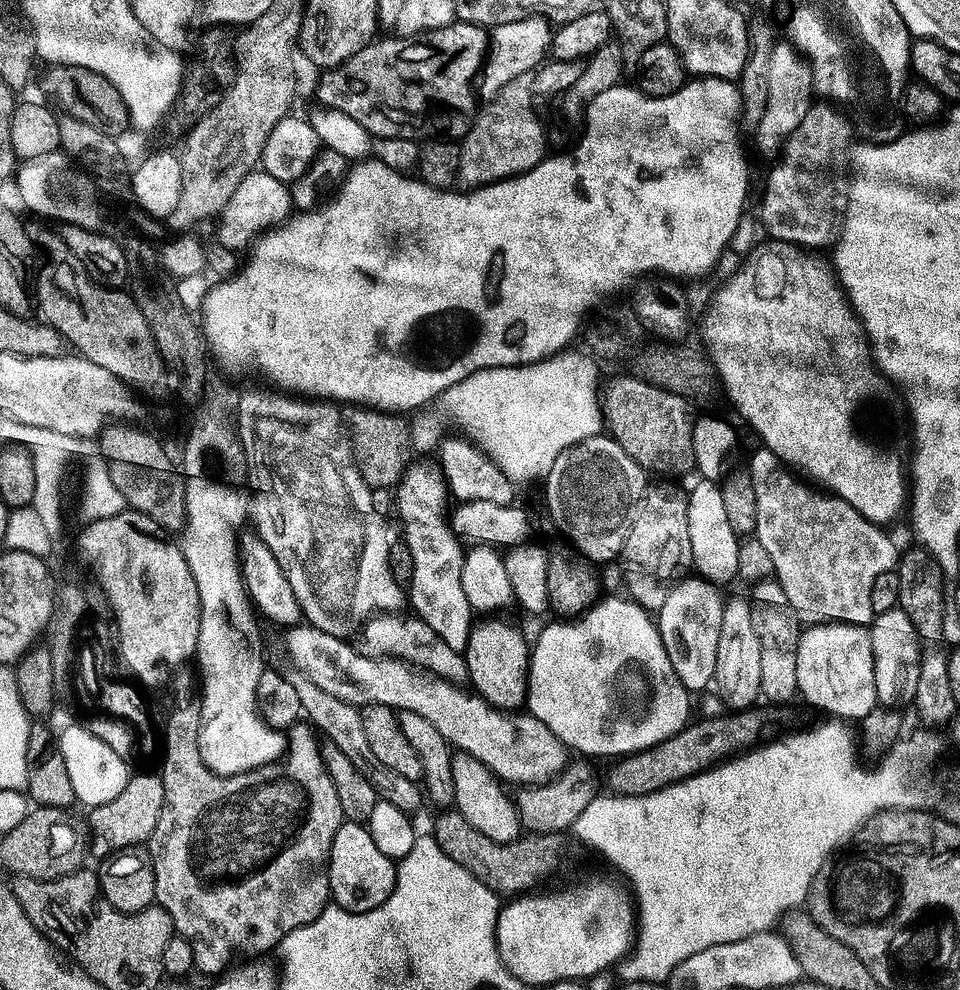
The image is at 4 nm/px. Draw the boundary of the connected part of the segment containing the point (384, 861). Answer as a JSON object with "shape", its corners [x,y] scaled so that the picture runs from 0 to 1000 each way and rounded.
{"shape":[[[359,830],[354,835],[352,846],[348,846],[342,878],[349,916],[361,921],[369,923],[389,921],[413,902],[414,870],[407,869],[402,863],[398,863],[398,859],[394,859],[394,855],[390,855],[390,846],[378,831]]]}

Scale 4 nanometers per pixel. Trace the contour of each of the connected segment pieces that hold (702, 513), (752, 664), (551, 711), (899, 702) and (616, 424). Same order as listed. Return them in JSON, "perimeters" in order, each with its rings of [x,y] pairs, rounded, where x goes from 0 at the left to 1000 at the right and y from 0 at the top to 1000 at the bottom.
{"perimeters":[[[[734,484],[728,488],[718,498],[716,513],[722,573],[732,585],[753,592],[769,583],[771,543],[760,531],[751,492],[745,486]]],[[[767,602],[754,611],[752,634],[748,647],[747,677],[744,695],[758,717],[771,720],[789,714],[794,707],[794,657],[790,640],[785,640],[783,612],[778,605]]],[[[642,602],[635,603],[634,606],[632,604],[626,605],[624,609],[609,618],[606,624],[573,631],[559,646],[556,646],[556,654],[552,659],[549,718],[557,727],[569,732],[588,751],[588,755],[597,761],[605,760],[608,764],[640,764],[639,766],[663,764],[667,760],[684,756],[698,745],[702,745],[706,740],[711,739],[722,726],[722,700],[718,699],[707,687],[706,682],[703,681],[702,675],[699,673],[698,662],[694,659],[694,653],[691,652],[691,646],[680,623],[657,605],[649,605],[645,606]]],[[[935,612],[923,620],[911,623],[906,631],[908,656],[910,657],[910,689],[915,697],[915,708],[927,715],[949,712],[956,701],[958,664],[960,652],[952,636],[952,628]]],[[[655,378],[642,380],[628,389],[627,411],[636,443],[642,444],[672,478],[684,477],[688,483],[708,483],[704,481],[722,476],[725,468],[721,449],[723,412],[717,405]]]]}

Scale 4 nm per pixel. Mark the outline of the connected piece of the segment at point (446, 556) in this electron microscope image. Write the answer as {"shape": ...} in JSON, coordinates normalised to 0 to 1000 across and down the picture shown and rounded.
{"shape":[[[442,469],[426,470],[413,495],[413,515],[419,523],[421,546],[431,564],[431,584],[425,602],[428,615],[430,612],[429,616],[436,625],[444,628],[473,658],[481,661],[488,655],[494,619],[481,595],[485,558],[466,522],[461,522],[467,505],[468,493],[460,477]]]}

